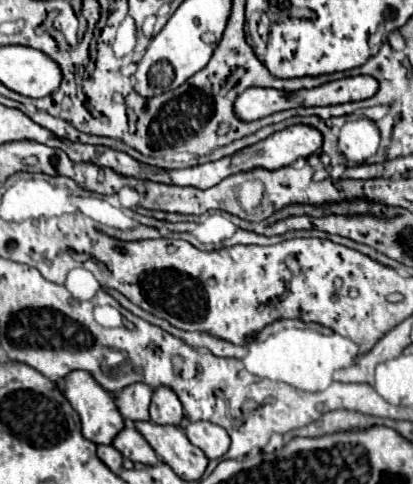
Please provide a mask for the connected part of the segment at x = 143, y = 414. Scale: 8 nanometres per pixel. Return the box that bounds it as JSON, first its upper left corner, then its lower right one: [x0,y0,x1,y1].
[115,384,153,422]

